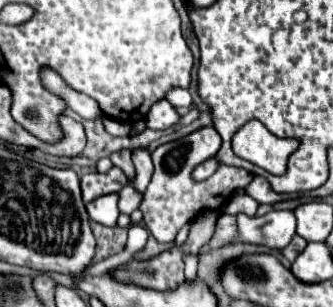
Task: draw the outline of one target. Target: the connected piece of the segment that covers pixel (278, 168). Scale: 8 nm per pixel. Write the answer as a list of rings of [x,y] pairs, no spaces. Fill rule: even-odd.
[[[249,121],[233,135],[235,155],[263,167],[273,175],[283,175],[287,171],[287,161],[291,153],[299,147],[296,139],[281,139],[269,133],[263,123]]]

